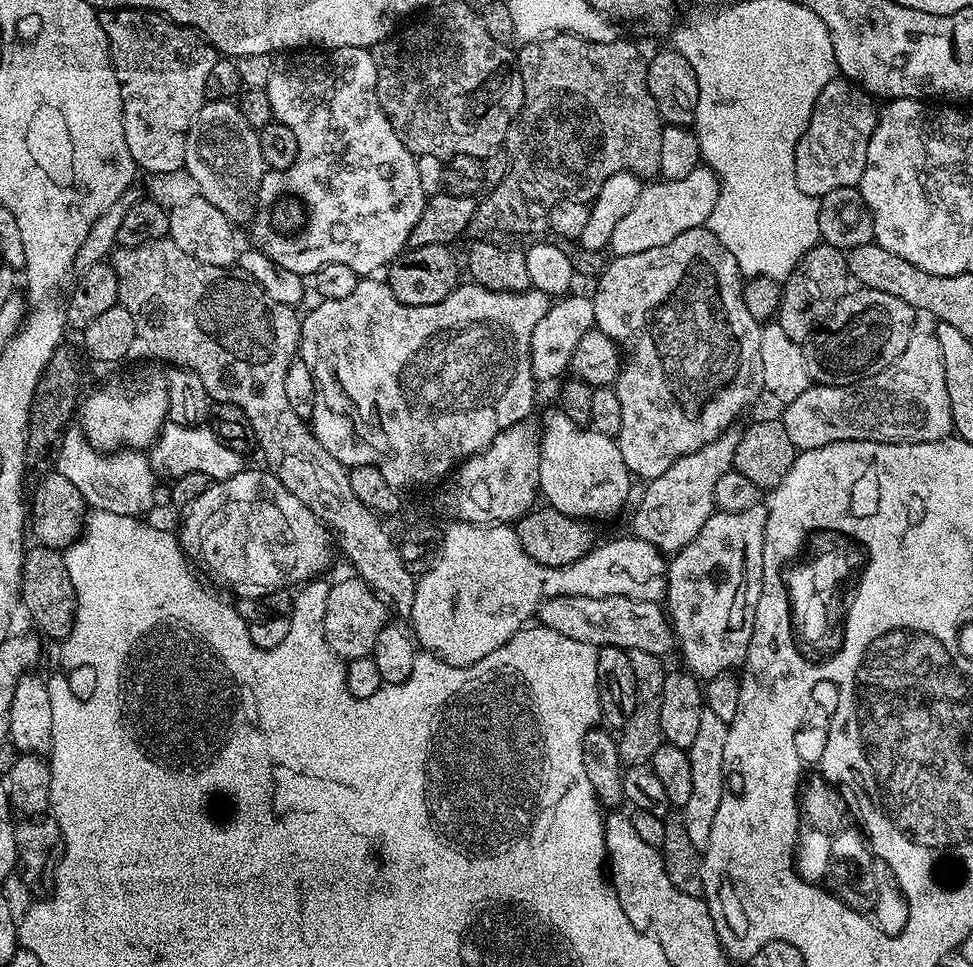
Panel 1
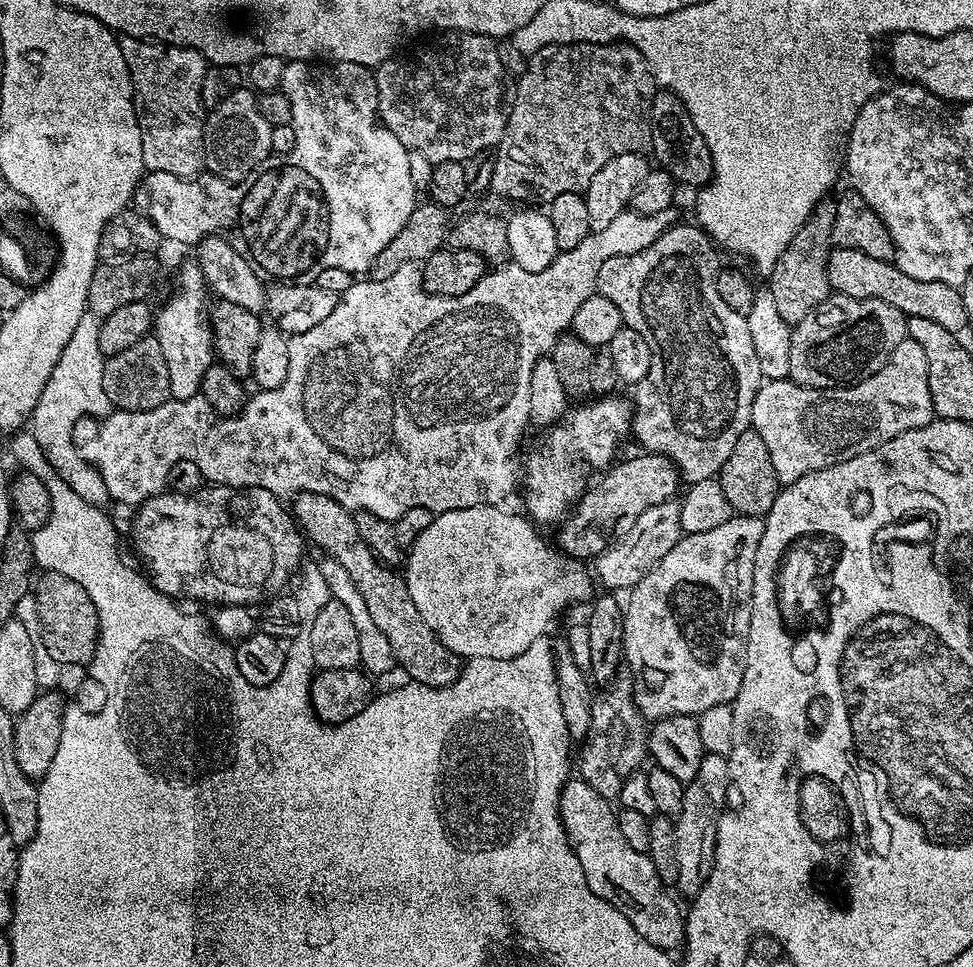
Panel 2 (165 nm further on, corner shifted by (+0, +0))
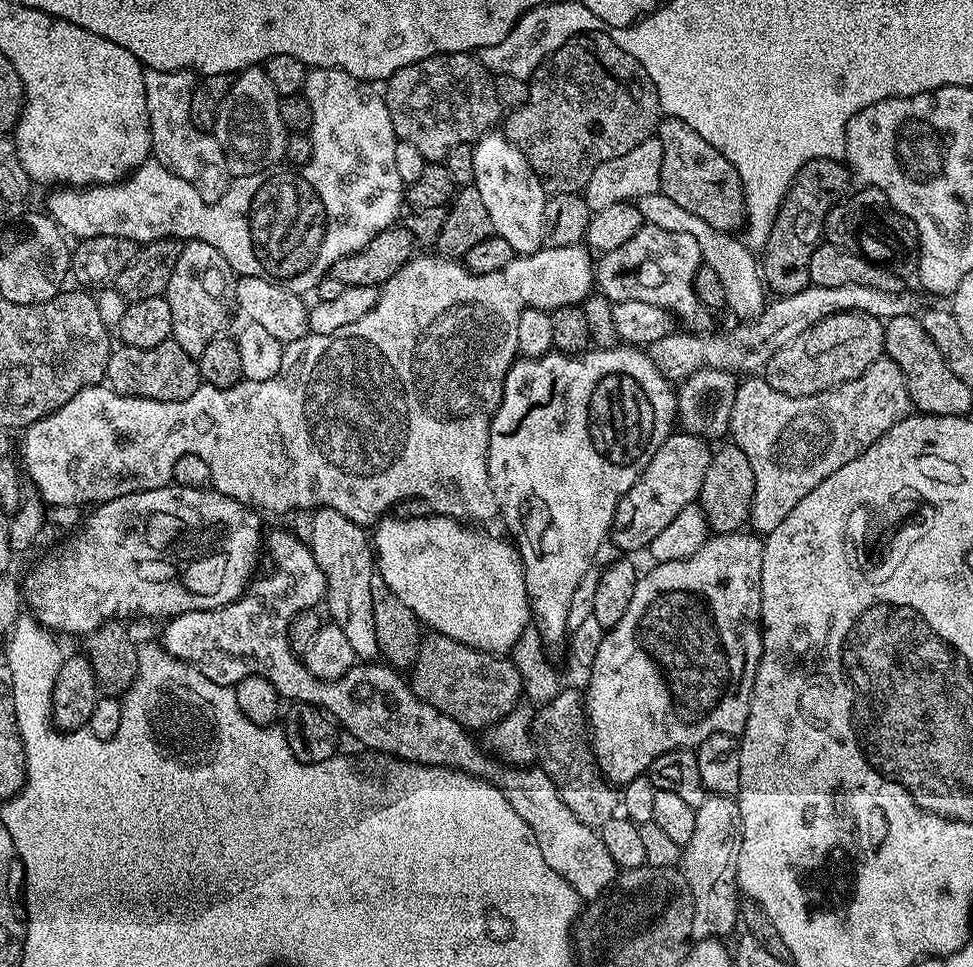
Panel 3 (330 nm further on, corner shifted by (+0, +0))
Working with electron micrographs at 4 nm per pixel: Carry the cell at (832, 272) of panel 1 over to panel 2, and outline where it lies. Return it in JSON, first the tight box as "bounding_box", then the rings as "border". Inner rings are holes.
{"bounding_box":[767,198,836,326],"border":[[[825,198],[818,201],[809,217],[794,234],[778,258],[777,264],[767,277],[767,291],[774,294],[774,303],[778,306],[778,314],[787,324],[795,326],[808,316],[811,316],[830,295],[828,279],[826,278],[826,262],[830,251],[836,200]]]}

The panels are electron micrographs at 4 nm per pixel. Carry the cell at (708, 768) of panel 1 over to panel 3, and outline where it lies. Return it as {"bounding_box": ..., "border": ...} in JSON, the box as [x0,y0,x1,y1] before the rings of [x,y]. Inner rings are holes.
{"bounding_box":[682,795,744,938],"border":[[[705,795],[702,806],[696,808],[694,818],[694,834],[690,842],[682,846],[682,871],[690,886],[690,894],[694,898],[693,937],[696,938],[725,938],[738,928],[741,897],[738,895],[736,875],[738,874],[738,854],[742,846],[744,827],[739,803],[730,796]]]}

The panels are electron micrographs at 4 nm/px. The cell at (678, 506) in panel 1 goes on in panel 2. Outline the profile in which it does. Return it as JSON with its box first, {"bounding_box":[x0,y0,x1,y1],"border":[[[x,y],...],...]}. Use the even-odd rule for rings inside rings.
{"bounding_box":[594,498,681,590],"border":[[[673,498],[662,502],[658,506],[650,506],[650,510],[645,510],[638,522],[626,530],[624,537],[614,546],[610,546],[603,554],[596,557],[594,561],[594,576],[599,587],[604,590],[616,590],[612,588],[624,588],[631,590],[635,584],[642,582],[681,538],[680,530],[680,501]]]}

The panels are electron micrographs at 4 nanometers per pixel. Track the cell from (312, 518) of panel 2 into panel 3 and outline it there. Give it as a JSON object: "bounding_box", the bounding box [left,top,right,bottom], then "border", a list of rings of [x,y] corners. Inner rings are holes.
{"bounding_box":[410,634,522,730],"border":[[[439,634],[421,639],[416,662],[410,669],[410,683],[418,698],[430,702],[430,706],[469,730],[491,729],[522,700],[520,674],[507,655],[483,652]]]}

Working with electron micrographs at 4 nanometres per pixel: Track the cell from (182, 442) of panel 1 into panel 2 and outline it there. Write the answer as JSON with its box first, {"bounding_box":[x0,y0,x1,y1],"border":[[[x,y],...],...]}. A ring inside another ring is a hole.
{"bounding_box":[82,207,677,521],"border":[[[670,207],[658,214],[644,216],[638,211],[626,210],[618,214],[618,218],[614,218],[614,222],[609,222],[604,229],[589,232],[586,238],[582,238],[582,242],[578,242],[578,246],[574,246],[574,250],[558,253],[554,262],[546,266],[546,270],[531,272],[509,262],[485,271],[478,286],[474,286],[474,290],[466,290],[466,294],[461,296],[428,295],[422,287],[422,268],[419,263],[403,264],[385,280],[357,279],[350,286],[350,290],[339,293],[334,311],[329,317],[302,334],[288,336],[290,371],[286,374],[286,382],[282,382],[282,386],[274,390],[257,391],[257,396],[249,395],[244,409],[236,416],[219,416],[214,406],[210,406],[210,402],[206,402],[201,395],[185,400],[170,399],[162,406],[145,412],[112,410],[97,423],[100,425],[97,426],[96,433],[82,444],[83,456],[102,476],[109,497],[113,501],[116,499],[120,504],[132,504],[131,506],[139,506],[151,496],[158,496],[165,491],[170,466],[183,460],[194,462],[194,466],[202,470],[205,481],[212,486],[264,488],[270,494],[281,498],[295,498],[301,492],[321,492],[324,496],[333,496],[342,507],[353,513],[369,512],[390,521],[406,514],[406,510],[414,510],[414,506],[422,506],[434,514],[439,514],[479,504],[503,505],[504,499],[518,488],[518,481],[522,476],[520,439],[524,436],[524,427],[529,427],[530,424],[530,374],[534,374],[534,366],[551,353],[557,338],[571,329],[578,306],[582,306],[586,298],[597,295],[598,270],[602,270],[604,263],[609,258],[629,256],[638,254],[638,250],[646,250],[646,246],[650,246],[666,229],[677,223],[676,211],[675,207]],[[324,472],[329,476],[329,480],[324,480]]]}

